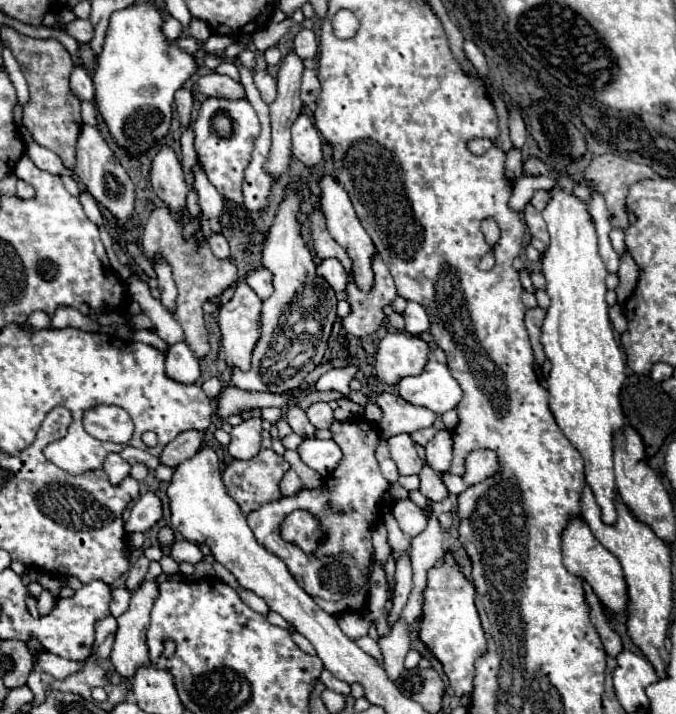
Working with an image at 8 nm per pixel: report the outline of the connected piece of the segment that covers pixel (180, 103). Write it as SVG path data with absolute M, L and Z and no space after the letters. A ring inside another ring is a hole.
M178 88L176 96L174 96L174 102L176 102L176 108L178 108L178 114L180 114L180 122L182 126L188 126L188 120L190 120L190 110L192 110L192 94L188 88Z

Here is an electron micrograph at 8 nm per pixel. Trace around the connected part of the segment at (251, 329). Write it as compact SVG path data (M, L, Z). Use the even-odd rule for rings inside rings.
M240 282L234 290L234 298L226 304L222 304L220 314L218 314L218 326L220 326L220 338L222 338L222 348L226 354L228 366L238 366L240 370L250 368L250 354L254 344L260 338L258 332L258 318L260 318L260 306L262 300L246 286L246 282Z

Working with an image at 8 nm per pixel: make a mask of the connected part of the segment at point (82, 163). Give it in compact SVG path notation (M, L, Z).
M84 126L78 138L78 164L74 168L74 172L80 176L80 180L86 184L88 192L96 198L98 204L102 204L104 208L108 208L116 220L118 220L118 236L124 236L126 230L126 222L134 210L134 182L130 180L130 176L126 174L126 170L120 166L120 162L114 158L112 150L108 148L108 144L104 142L104 138L100 136L100 132L94 126Z

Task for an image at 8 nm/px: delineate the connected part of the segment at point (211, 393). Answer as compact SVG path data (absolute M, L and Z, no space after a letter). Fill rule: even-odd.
M208 378L202 382L202 390L206 392L208 398L216 398L222 392L222 384L218 378Z

